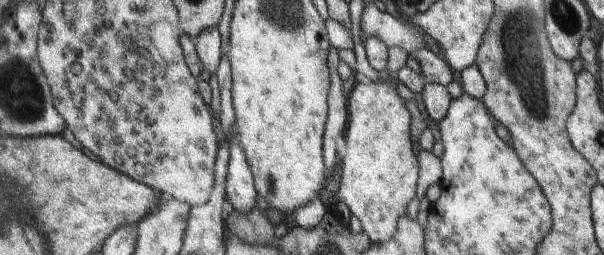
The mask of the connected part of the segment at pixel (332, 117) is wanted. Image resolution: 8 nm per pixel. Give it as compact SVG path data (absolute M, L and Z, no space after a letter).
M329 46L329 54L327 54L327 68L329 68L329 92L327 92L327 122L325 122L325 130L323 130L323 166L325 166L325 174L333 170L335 166L335 156L337 152L337 144L335 138L343 134L341 122L347 118L347 106L345 106L345 94L341 92L343 82L339 80L337 74L337 64L339 64L339 56L337 56L337 48Z

